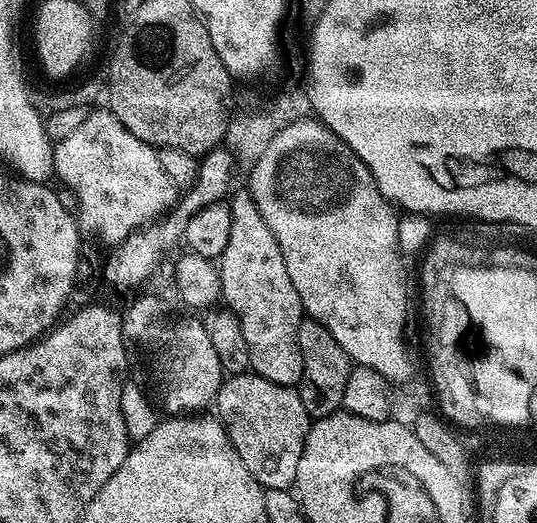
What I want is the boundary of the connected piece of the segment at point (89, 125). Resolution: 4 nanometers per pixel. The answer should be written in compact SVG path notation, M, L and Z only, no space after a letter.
M91 111L88 119L84 119L73 135L57 141L54 145L54 172L57 180L70 185L78 200L77 212L82 212L87 223L111 243L122 241L135 229L161 217L180 196L180 191L172 179L168 179L164 167L160 167L158 149L136 139L136 135L132 135L132 131L128 131L128 127L124 127L124 123L120 123L120 119L116 119L116 115L109 111Z

